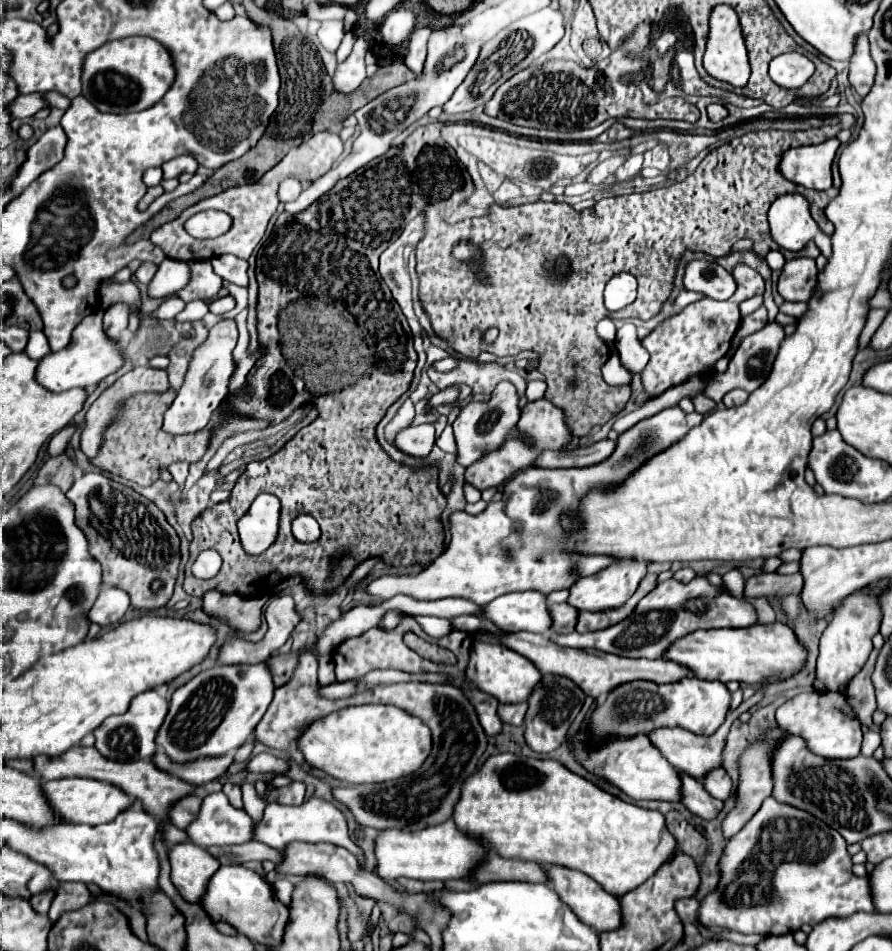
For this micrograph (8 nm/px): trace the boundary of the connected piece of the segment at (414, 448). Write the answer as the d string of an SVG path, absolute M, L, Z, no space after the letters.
M433 424L410 426L408 430L400 432L396 438L396 446L412 456L426 458L430 454L436 441L436 430Z

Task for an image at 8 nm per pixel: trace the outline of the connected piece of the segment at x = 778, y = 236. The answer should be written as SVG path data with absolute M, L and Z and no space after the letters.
M786 194L778 198L768 210L768 222L771 237L780 248L798 252L798 248L804 248L814 240L822 256L830 258L830 236L826 236L812 220L806 198L798 194Z

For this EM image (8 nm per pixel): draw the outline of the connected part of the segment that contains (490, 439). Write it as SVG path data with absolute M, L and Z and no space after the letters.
M502 380L496 384L492 398L488 402L472 402L466 404L458 416L458 420L452 424L458 444L458 462L468 468L470 464L484 458L490 450L498 450L510 436L520 434L518 430L520 420L520 408L518 408L518 394L516 386L510 380Z

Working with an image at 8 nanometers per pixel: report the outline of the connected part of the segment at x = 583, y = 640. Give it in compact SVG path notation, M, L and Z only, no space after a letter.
M696 576L692 582L688 582L688 584L682 584L682 582L678 582L678 580L666 580L666 582L662 582L662 584L658 584L648 596L644 596L642 600L640 600L640 604L636 606L636 610L634 610L634 614L630 616L630 618L626 618L626 622L620 622L618 626L610 626L610 628L606 628L606 630L600 630L600 632L586 632L586 634L580 634L580 632L570 632L570 634L556 634L556 632L552 632L550 634L550 640L554 642L554 644L560 644L560 646L568 646L568 648L582 648L582 650L588 650L588 648L594 648L594 650L602 650L602 652L610 652L610 654L618 654L618 656L628 656L628 658L650 658L650 660L654 660L654 658L664 658L664 654L668 652L668 648L676 642L676 640L680 640L680 638L684 638L684 636L688 636L688 634L692 634L692 632L696 632L696 630L712 630L712 628L742 628L742 626L752 626L752 624L756 624L758 622L758 614L756 614L756 608L754 608L754 604L752 602L748 602L748 598L736 598L730 590L726 590L726 588L720 588L720 586L712 586L704 576Z

